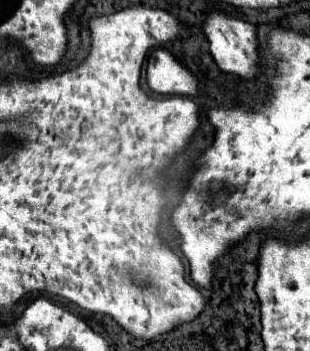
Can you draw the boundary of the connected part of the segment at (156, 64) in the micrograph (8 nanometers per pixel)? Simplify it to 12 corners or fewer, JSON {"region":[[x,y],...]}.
{"region":[[169,50],[147,62],[155,94],[197,96],[197,76]]}

